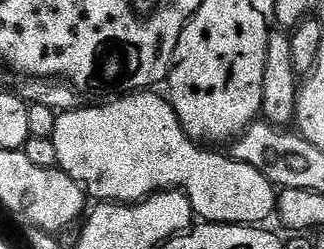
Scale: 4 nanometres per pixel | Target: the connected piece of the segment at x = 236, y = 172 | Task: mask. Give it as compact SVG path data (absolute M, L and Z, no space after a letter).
M126 92L103 106L82 104L76 110L61 111L53 136L60 169L80 183L91 199L103 203L133 204L159 190L179 189L190 197L195 215L207 223L265 223L262 221L276 210L276 187L256 168L240 164L233 156L213 154L213 149L189 138L169 101L154 93L158 92Z

